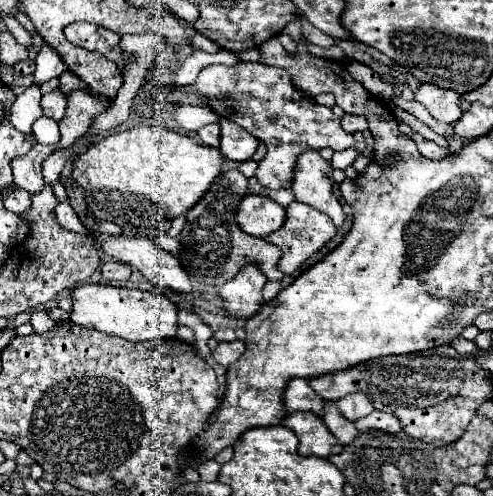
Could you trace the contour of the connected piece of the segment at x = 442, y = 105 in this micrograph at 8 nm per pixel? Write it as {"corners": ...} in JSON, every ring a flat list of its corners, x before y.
{"corners":[[421,84,421,88,415,92,415,98,439,122,457,122,461,118,461,110,457,106,459,94,455,94,453,90,443,90,433,84]]}

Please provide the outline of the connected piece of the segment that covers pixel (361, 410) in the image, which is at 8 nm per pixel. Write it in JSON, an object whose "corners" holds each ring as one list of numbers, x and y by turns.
{"corners":[[355,392,351,396,345,396,343,400,337,400,335,406,337,406,339,414,343,418,347,418,349,422,357,422,359,418,363,418,363,416,367,416,367,414,373,412,371,402,367,400,367,396,359,394,359,392]]}

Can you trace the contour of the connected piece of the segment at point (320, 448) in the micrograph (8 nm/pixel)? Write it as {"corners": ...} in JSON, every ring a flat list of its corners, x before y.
{"corners":[[295,412,295,414,287,414,281,420,281,424,291,428,295,432,295,436,299,438,301,456,329,458,343,450,343,446,335,440,335,436,331,436,331,432,323,424,323,420,319,420,319,416]]}

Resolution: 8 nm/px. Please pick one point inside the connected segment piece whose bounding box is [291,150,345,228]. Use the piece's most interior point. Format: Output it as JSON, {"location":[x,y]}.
{"location":[312,185]}

